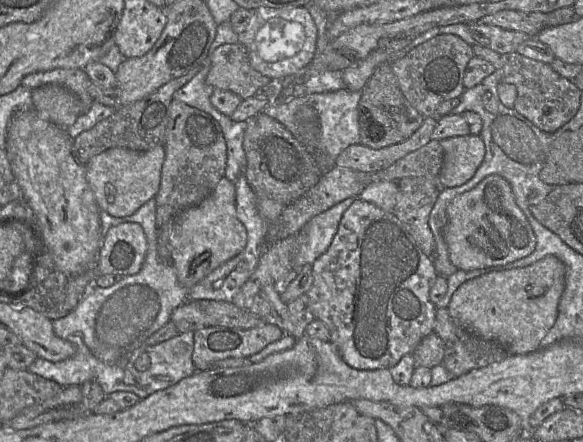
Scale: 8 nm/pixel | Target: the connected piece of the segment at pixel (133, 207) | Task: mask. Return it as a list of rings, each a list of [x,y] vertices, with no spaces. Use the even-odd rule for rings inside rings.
[[[163,146],[147,151],[111,148],[92,157],[85,165],[86,178],[100,210],[113,217],[126,217],[154,198],[160,187],[164,159]]]

